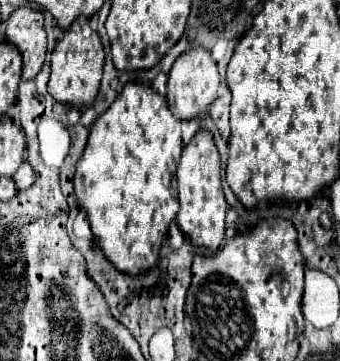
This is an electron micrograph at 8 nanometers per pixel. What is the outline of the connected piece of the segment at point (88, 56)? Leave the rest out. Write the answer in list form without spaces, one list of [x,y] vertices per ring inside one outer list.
[[[80,16],[72,22],[72,26],[64,32],[64,38],[56,42],[52,50],[52,74],[48,82],[48,92],[62,104],[74,104],[78,108],[94,102],[100,78],[102,78],[104,50],[98,32],[94,32],[88,24],[86,16]]]

